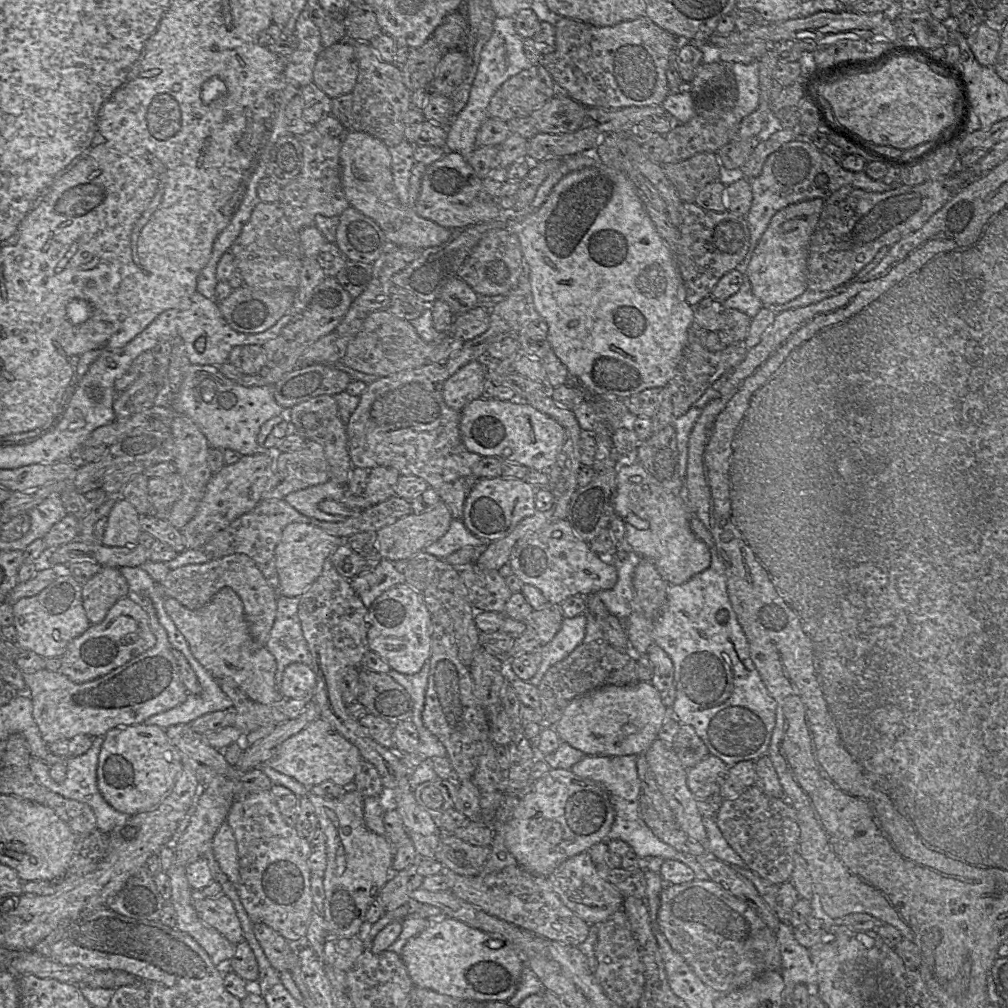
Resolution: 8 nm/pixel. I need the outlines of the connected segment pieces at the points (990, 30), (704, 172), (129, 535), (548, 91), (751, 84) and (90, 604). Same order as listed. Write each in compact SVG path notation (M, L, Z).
M981 23L967 36L976 60L985 67L994 67L1001 45L1001 28Z
M699 153L687 160L662 166L684 203L695 203L698 193L720 178L721 164L717 153Z
M122 497L117 498L111 510L102 543L106 546L132 547L139 544L143 532L137 509Z
M544 63L510 77L497 90L488 107L489 118L506 122L530 116L558 95L558 83Z
M734 62L728 69L736 86L734 114L739 121L756 110L759 104L759 62L744 64Z
M102 566L101 570L83 585L83 607L91 624L102 622L121 598L129 595L129 585L119 568Z

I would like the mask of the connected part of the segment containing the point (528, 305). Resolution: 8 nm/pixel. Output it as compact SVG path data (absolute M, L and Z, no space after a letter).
M527 272L519 279L518 285L490 310L490 326L486 332L466 341L463 347L447 360L439 363L405 370L386 377L380 377L368 384L360 396L360 403L346 424L348 451L354 468L371 470L378 466L395 468L401 476L417 476L424 479L449 507L453 518L462 520L468 495L478 482L473 473L473 466L481 461L482 456L472 453L465 447L460 433L461 411L446 405L443 399L443 385L451 376L465 365L482 360L489 346L508 337L516 337L530 322L541 319L533 302L531 284Z

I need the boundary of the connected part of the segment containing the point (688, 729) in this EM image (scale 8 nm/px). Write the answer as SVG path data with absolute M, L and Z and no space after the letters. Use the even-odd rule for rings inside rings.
M687 724L680 725L672 743L672 748L686 769L696 766L709 755L704 742L697 735L694 728Z

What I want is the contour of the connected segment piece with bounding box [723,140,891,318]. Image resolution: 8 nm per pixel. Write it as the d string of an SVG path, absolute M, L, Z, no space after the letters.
M794 140L781 146L767 158L761 174L750 182L752 204L746 215L750 245L744 260L736 267L743 275L743 283L734 295L723 301L725 307L737 309L750 318L755 317L764 304L752 292L747 275L748 265L762 234L778 211L806 200L815 198L826 200L843 186L853 186L871 192L884 192L891 189L891 185L870 178L864 171L850 171L843 168L840 162L834 161L816 148L811 140Z

